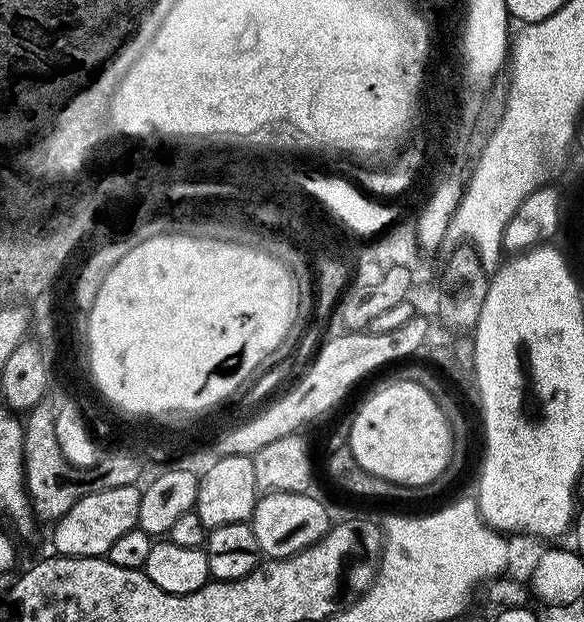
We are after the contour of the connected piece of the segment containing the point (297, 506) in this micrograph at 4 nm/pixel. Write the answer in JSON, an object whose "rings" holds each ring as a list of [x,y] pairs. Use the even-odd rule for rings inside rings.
{"rings":[[[266,492],[258,495],[251,527],[262,553],[282,560],[324,538],[331,527],[331,519],[328,510],[309,492]]]}

